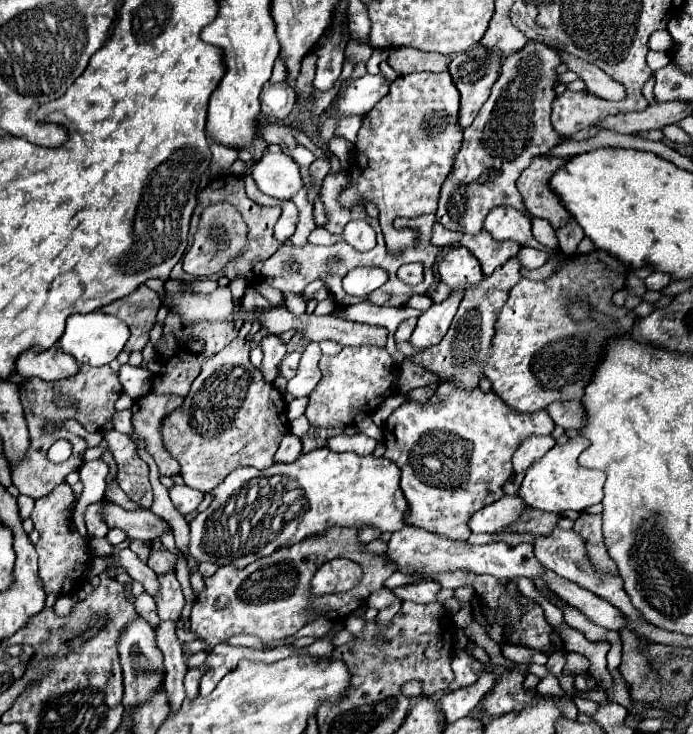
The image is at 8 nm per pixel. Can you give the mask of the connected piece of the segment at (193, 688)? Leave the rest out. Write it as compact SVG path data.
M198 665L198 667L194 667L186 673L186 677L184 677L186 699L196 699L198 697L198 679L202 677L202 669L204 669L204 665Z

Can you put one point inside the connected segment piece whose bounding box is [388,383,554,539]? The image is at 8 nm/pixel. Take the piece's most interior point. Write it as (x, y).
(455, 452)

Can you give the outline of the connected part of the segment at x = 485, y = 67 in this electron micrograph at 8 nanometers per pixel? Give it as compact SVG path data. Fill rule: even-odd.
M476 43L468 51L462 51L450 59L450 75L460 91L462 127L470 127L478 109L488 99L494 81L500 75L502 55L496 49Z

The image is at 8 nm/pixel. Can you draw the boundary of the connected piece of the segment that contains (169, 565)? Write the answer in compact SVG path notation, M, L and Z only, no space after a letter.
M152 549L150 555L148 555L148 567L154 569L156 575L164 575L168 571L174 571L174 567L176 567L176 563L178 563L180 557L186 559L186 555L180 549L176 553L172 553L168 549L162 549L162 551L154 551Z

